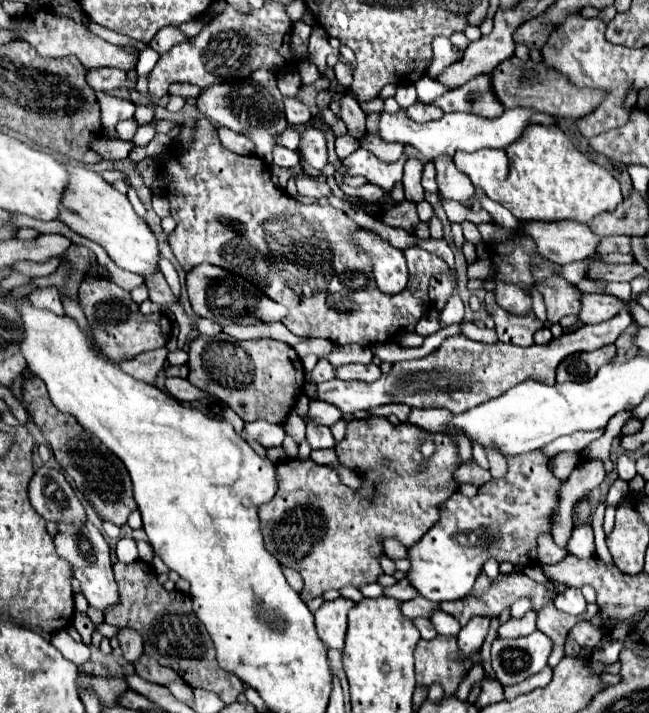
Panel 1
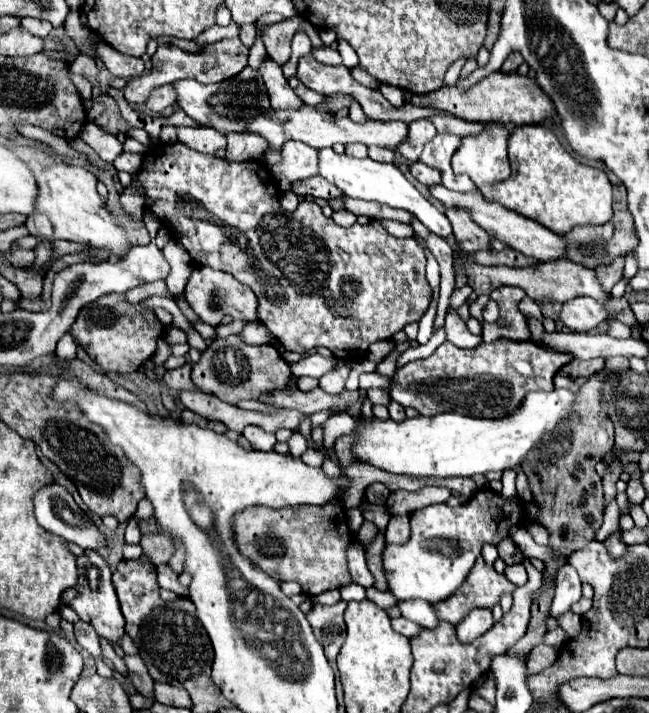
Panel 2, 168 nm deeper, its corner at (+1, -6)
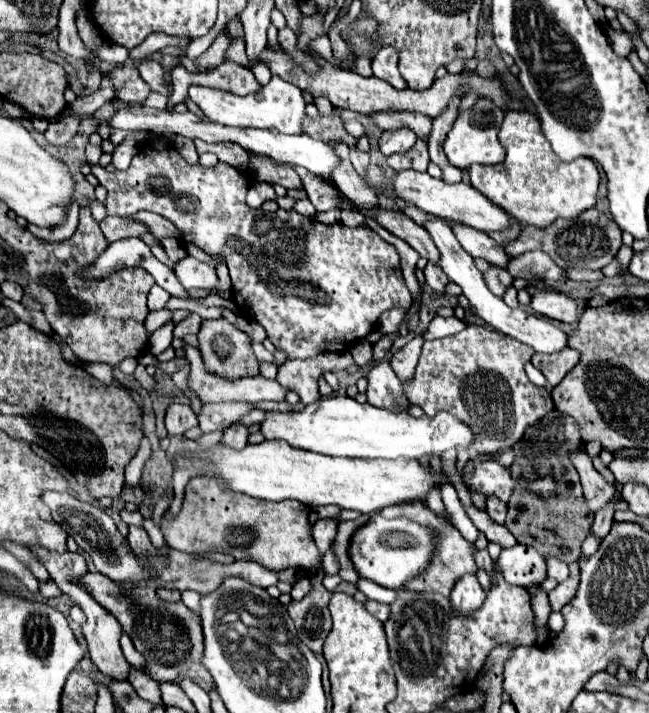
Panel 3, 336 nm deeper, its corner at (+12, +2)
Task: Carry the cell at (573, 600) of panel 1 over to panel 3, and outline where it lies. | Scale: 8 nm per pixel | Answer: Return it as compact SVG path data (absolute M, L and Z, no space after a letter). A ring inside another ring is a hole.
M548 556L546 564L548 564L548 576L556 578L558 582L568 578L568 566L566 566L566 562L562 562L562 560L554 558L554 556Z

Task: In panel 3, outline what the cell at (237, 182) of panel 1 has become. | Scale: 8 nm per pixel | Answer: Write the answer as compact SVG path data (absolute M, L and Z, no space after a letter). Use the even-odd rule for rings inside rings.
M156 138L150 146L142 148L132 158L128 170L108 172L92 164L92 174L108 190L104 202L108 214L132 216L140 210L160 214L176 224L184 234L184 242L194 242L208 254L222 254L232 278L232 300L240 314L256 320L266 330L270 342L288 354L288 360L314 358L324 352L348 352L356 340L374 330L384 310L396 306L408 310L412 304L396 248L384 242L374 230L348 228L344 224L324 226L294 210L278 210L274 214L266 214L262 208L252 210L244 202L250 180L248 172L238 172L224 162L218 162L214 168L184 164L166 138Z

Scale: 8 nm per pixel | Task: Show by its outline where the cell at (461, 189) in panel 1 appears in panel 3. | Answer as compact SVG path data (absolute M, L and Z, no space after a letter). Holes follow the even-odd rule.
M456 222L452 226L454 236L458 238L458 242L462 244L462 248L474 256L474 258L482 258L494 266L500 268L508 268L512 256L508 256L508 252L504 250L504 246L500 246L498 242L494 242L486 232L480 232L472 226L464 226L460 222Z

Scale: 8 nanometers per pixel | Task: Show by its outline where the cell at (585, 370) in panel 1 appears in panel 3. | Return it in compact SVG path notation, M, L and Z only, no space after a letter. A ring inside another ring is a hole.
M564 348L554 354L534 354L532 364L546 376L550 386L558 386L560 380L576 366L580 360L580 352L572 348Z

